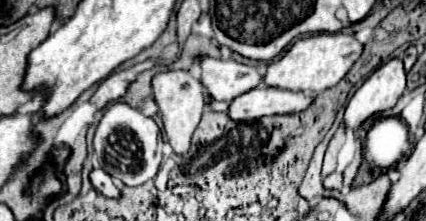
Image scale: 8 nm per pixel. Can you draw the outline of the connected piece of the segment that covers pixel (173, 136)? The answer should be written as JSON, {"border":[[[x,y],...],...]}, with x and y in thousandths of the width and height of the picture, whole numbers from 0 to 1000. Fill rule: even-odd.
{"border":[[[444,317],[378,326],[359,353],[359,425],[364,425],[364,462],[373,480],[378,543],[383,543],[383,570],[387,570],[387,597],[392,597],[406,688],[420,706],[439,697],[439,679],[448,661],[448,615],[453,615],[453,597],[472,543],[472,516],[481,498],[481,425],[477,425],[472,362]]]}

